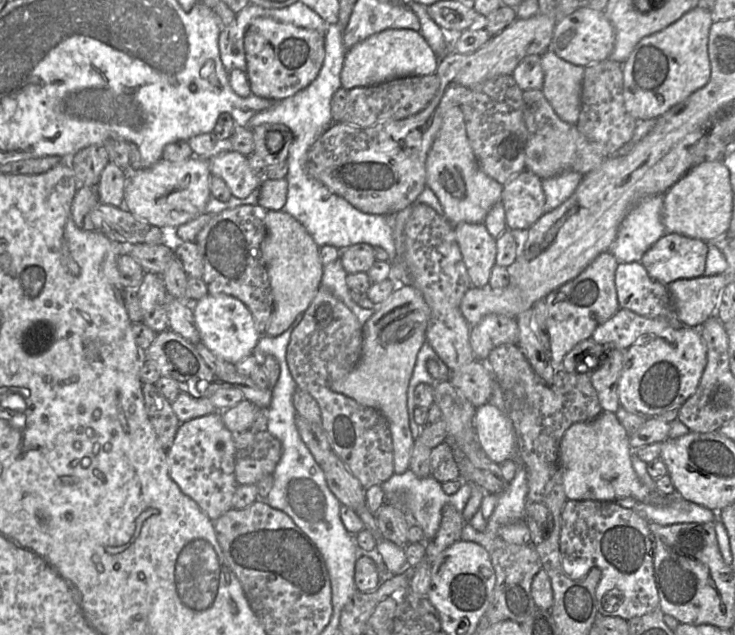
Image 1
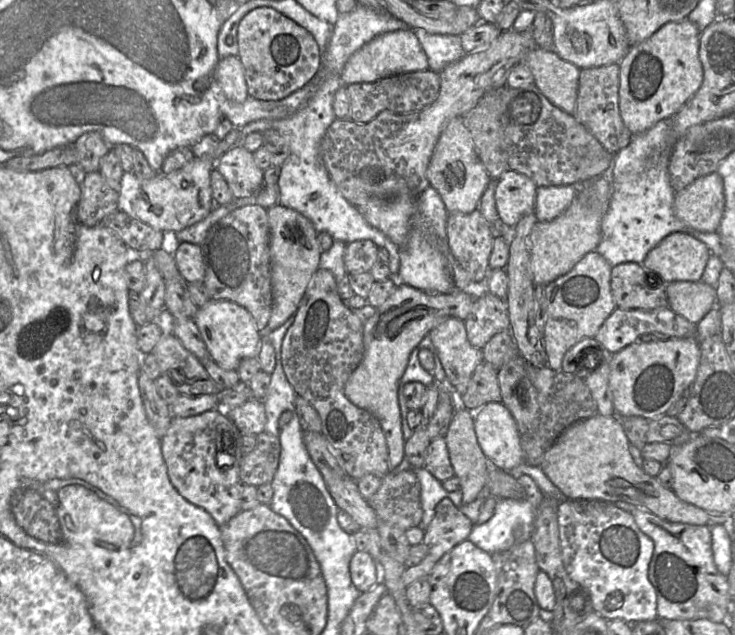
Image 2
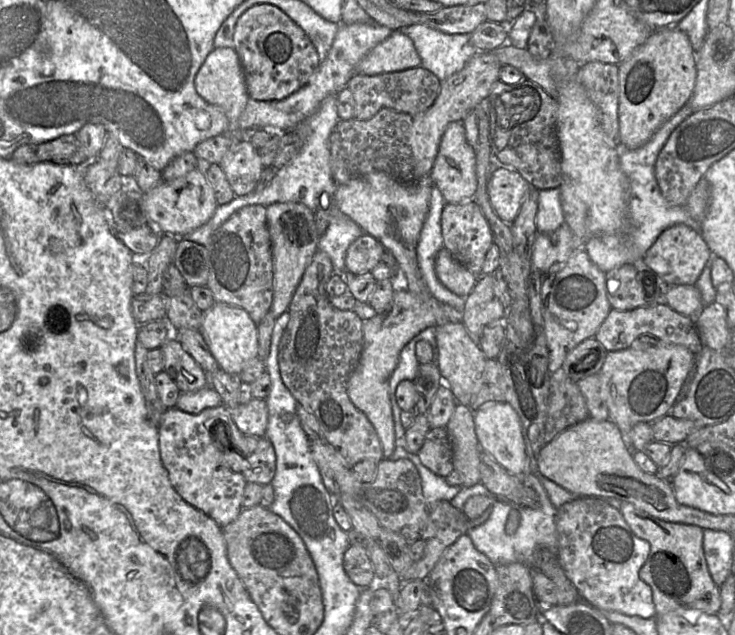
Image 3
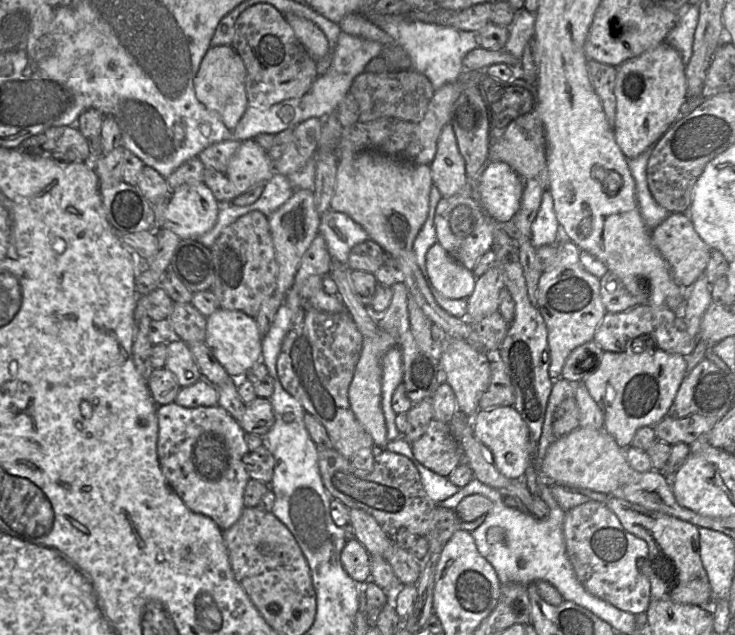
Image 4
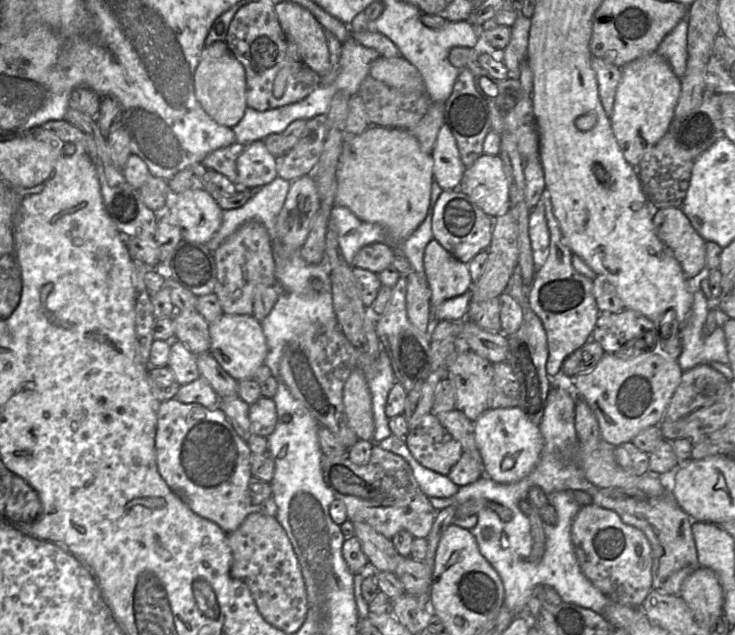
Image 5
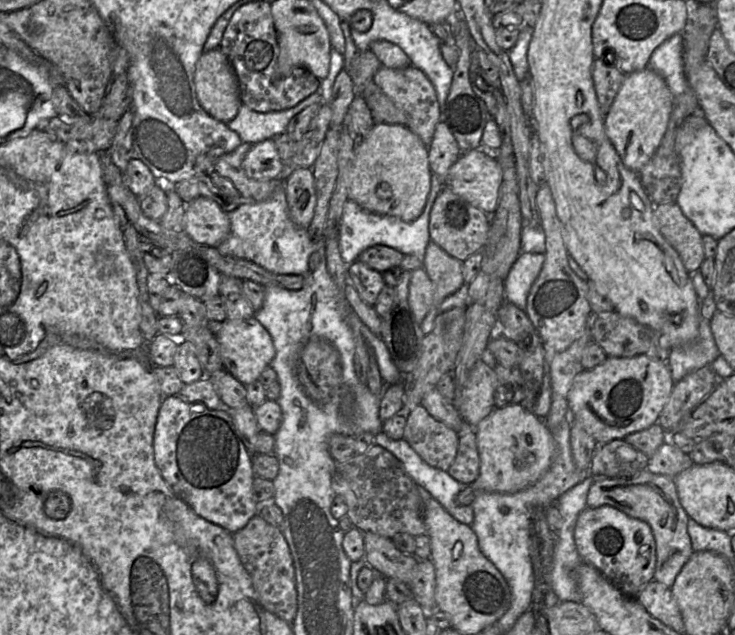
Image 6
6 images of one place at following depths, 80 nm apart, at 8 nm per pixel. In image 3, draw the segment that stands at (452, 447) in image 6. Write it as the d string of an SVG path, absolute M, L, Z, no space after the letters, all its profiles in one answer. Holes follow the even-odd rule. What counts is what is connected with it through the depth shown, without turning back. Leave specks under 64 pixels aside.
M431 428L417 455L426 468L442 478L454 471L452 444L446 428Z

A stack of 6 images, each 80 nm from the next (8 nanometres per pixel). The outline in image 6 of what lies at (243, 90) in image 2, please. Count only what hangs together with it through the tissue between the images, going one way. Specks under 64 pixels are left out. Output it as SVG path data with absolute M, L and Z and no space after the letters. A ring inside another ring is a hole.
M220 47L199 57L194 85L197 99L209 115L225 124L235 118L242 105L239 82Z

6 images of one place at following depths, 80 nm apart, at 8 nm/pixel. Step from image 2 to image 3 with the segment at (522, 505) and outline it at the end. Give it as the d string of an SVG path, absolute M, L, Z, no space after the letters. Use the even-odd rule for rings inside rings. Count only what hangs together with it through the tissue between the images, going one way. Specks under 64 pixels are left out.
M525 473L519 476L523 480L523 484L531 487L538 495L540 507L531 509L516 504L506 504L497 499L497 503L493 503L492 512L489 518L480 526L470 529L468 536L472 540L474 547L484 555L495 566L506 565L510 563L523 563L537 571L534 567L534 556L538 548L546 548L557 553L558 557L558 534L556 528L557 509L551 503L543 485L535 473ZM511 511L518 511L520 514L520 523L516 532L508 535L505 526Z

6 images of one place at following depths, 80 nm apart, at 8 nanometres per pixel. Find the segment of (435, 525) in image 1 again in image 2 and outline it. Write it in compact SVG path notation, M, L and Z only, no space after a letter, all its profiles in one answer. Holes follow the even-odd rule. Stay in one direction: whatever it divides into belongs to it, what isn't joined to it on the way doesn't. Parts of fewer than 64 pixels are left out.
M406 458L392 472L399 473L409 469L414 471L420 482L420 501L423 516L419 527L423 530L432 521L435 508L443 498L450 499L458 508L462 505L462 492L460 489L453 492L446 491L442 486L442 482L437 480L427 469L424 467L412 467Z

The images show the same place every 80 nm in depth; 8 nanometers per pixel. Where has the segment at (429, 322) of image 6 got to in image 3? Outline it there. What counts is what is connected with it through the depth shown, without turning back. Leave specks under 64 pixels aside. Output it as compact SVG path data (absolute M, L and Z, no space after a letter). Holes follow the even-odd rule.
M446 248L436 256L435 272L447 289L461 297L468 296L478 280L478 276L459 263Z

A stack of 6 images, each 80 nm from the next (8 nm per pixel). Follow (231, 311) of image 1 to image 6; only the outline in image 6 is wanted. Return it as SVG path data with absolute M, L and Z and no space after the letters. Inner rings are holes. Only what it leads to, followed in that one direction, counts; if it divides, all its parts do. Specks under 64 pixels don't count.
M254 318L226 319L213 329L220 348L223 367L243 385L257 381L263 370L270 366L275 347L268 331Z

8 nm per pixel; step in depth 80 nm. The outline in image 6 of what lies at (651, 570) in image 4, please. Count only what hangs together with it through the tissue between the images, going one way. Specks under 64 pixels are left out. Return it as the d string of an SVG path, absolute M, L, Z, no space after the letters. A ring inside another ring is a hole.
M646 469L637 471L631 477L595 478L586 505L588 508L611 506L629 517L646 522L656 545L654 580L671 588L676 576L694 552L687 531L690 517L680 504L674 478L653 474Z

